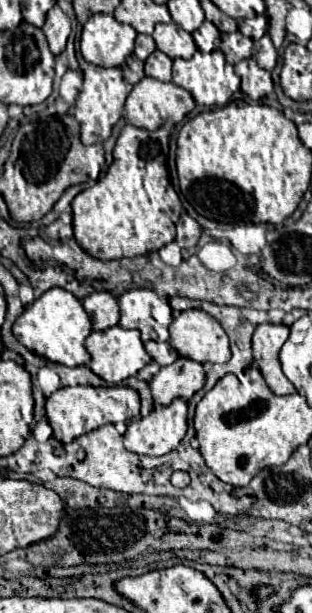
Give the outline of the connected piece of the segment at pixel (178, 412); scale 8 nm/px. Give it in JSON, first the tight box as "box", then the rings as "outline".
{"box":[124,398,186,456],"outline":[[[176,398],[170,406],[156,406],[146,418],[132,420],[124,434],[124,448],[134,454],[162,456],[178,448],[186,428],[186,402]]]}

